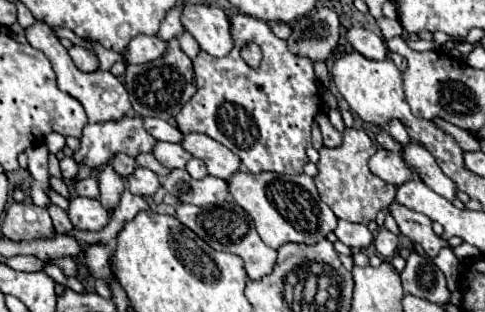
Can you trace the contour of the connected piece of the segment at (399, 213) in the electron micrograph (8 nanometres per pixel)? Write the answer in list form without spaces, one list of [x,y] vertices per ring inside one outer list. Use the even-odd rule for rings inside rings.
[[[392,201],[390,207],[388,207],[388,211],[396,219],[396,225],[400,227],[400,231],[408,239],[420,243],[422,249],[428,253],[428,257],[434,259],[438,255],[438,251],[448,245],[444,239],[440,239],[438,235],[434,235],[432,221],[426,215],[422,215],[418,211],[412,211],[412,209],[400,205],[398,201]]]

